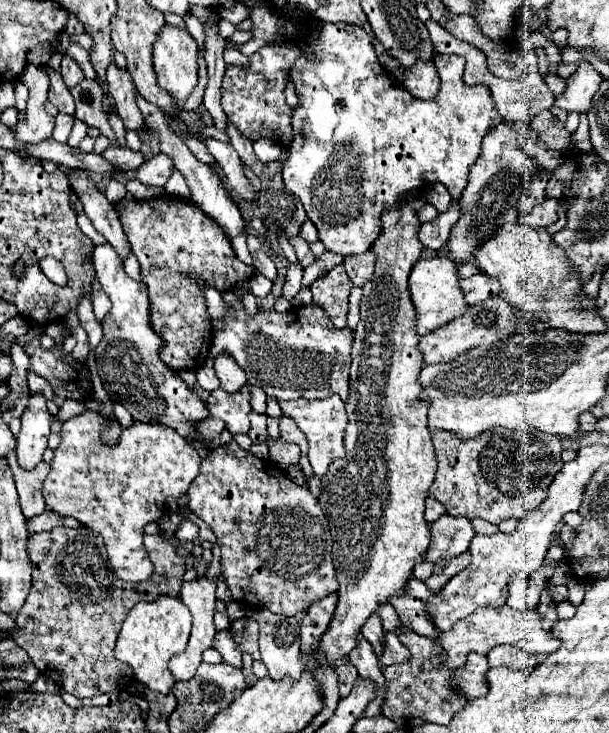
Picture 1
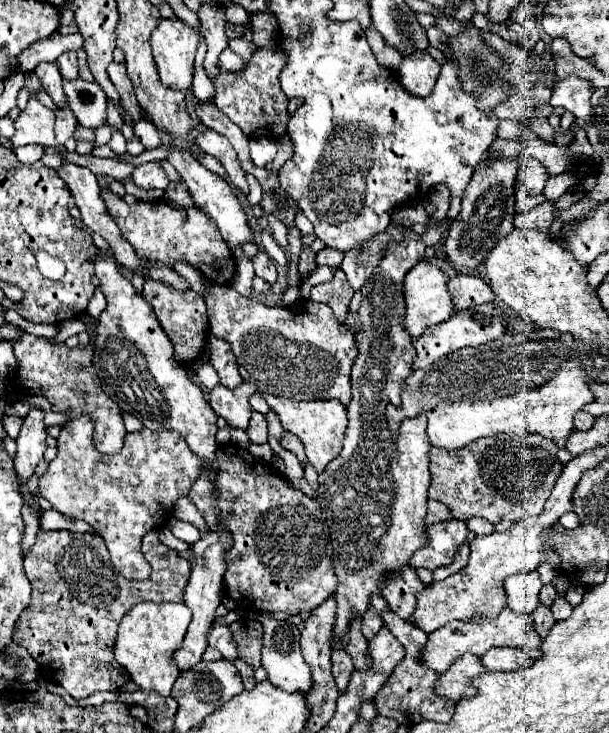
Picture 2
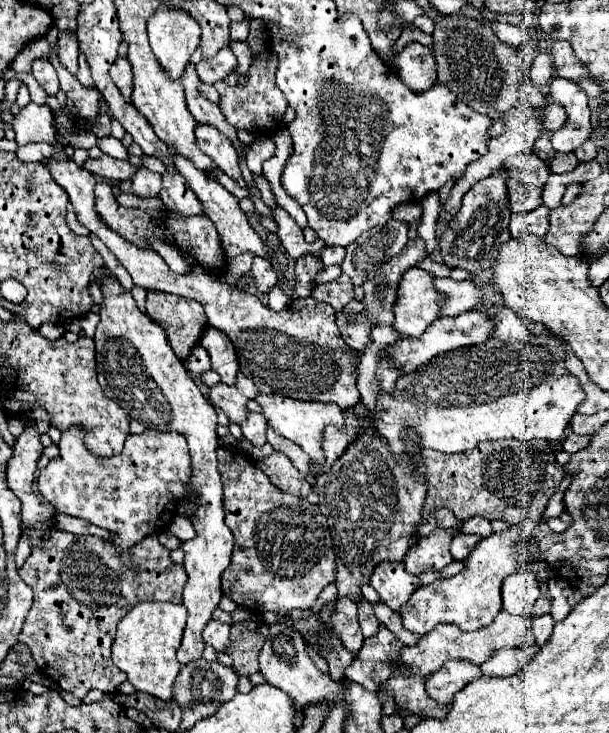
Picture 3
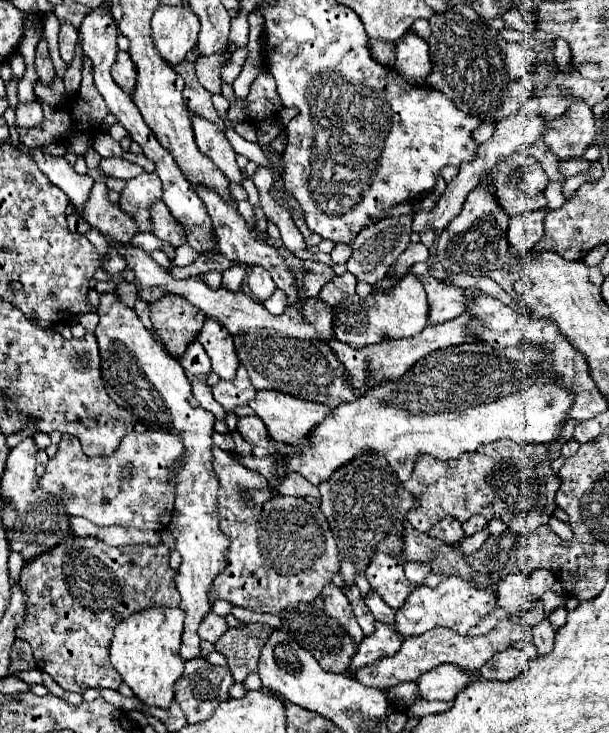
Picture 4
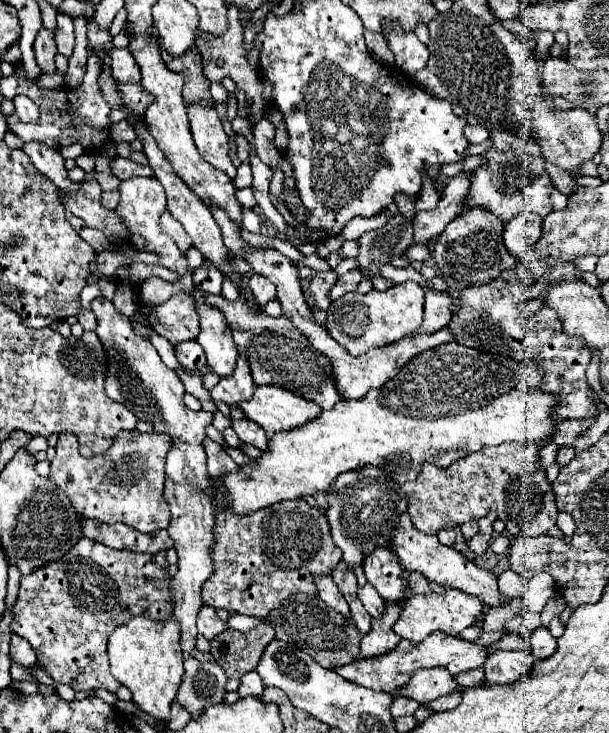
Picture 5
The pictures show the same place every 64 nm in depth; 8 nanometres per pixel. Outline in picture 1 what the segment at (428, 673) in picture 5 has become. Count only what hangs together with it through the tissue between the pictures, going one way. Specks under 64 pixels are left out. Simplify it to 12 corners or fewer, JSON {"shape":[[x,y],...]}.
{"shape":[[470,652],[450,684],[472,700],[486,692],[486,656]]}

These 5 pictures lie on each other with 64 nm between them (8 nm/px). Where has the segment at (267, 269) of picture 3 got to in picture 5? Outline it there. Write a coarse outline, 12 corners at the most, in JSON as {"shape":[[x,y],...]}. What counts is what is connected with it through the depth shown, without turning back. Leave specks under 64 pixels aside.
{"shape":[[252,274],[248,286],[262,308],[276,300],[276,288],[260,274]]}

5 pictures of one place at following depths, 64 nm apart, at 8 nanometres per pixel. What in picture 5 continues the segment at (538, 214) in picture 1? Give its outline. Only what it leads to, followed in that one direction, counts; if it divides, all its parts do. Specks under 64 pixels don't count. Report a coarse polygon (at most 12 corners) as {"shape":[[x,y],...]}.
{"shape":[[518,214],[504,224],[504,246],[520,258],[542,232],[540,216]]}

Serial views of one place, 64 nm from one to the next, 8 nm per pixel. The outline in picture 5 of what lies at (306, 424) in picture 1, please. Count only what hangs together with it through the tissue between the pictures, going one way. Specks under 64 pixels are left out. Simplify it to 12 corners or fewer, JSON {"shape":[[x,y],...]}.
{"shape":[[256,386],[236,404],[244,416],[276,432],[306,424],[320,406],[280,386]]}

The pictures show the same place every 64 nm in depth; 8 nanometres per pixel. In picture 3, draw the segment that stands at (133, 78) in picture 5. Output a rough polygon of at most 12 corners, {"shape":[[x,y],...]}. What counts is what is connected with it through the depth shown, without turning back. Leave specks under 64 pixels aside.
{"shape":[[118,56],[110,68],[114,84],[130,102],[132,66]]}

